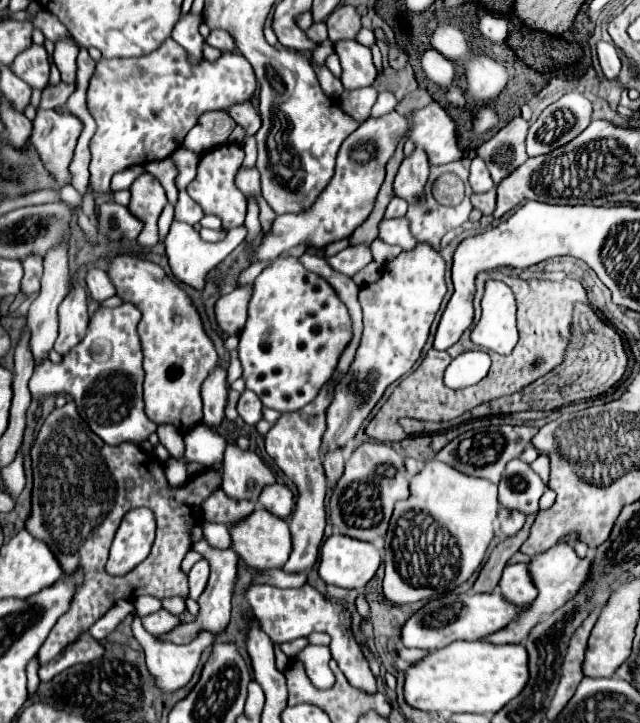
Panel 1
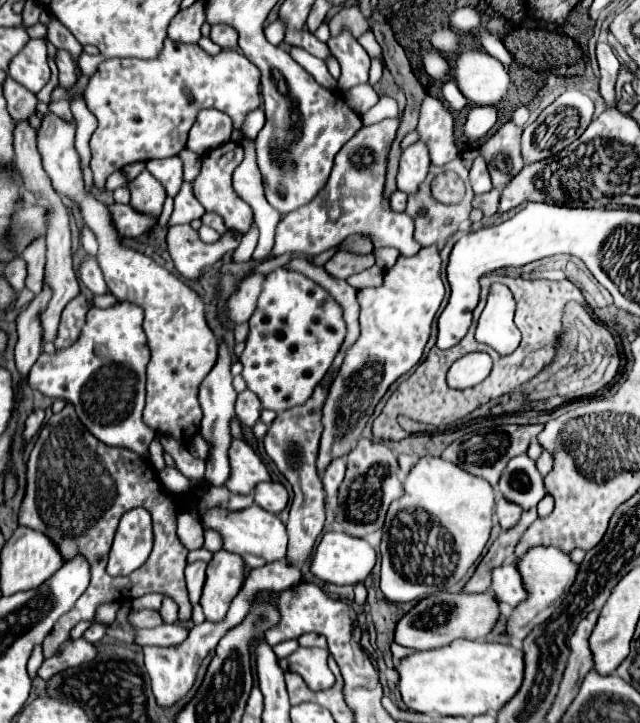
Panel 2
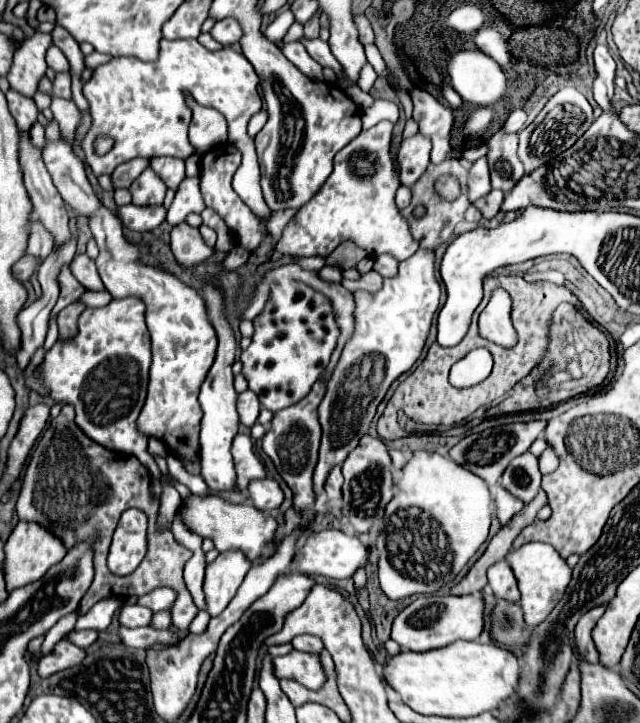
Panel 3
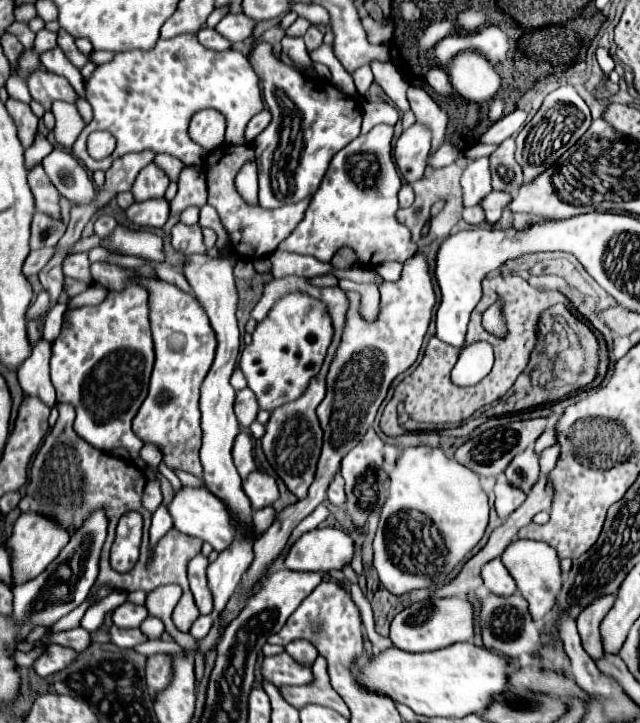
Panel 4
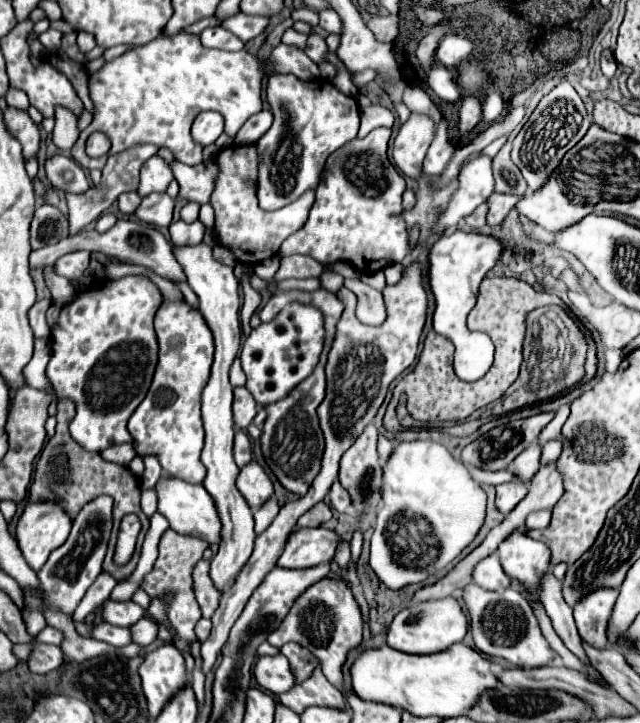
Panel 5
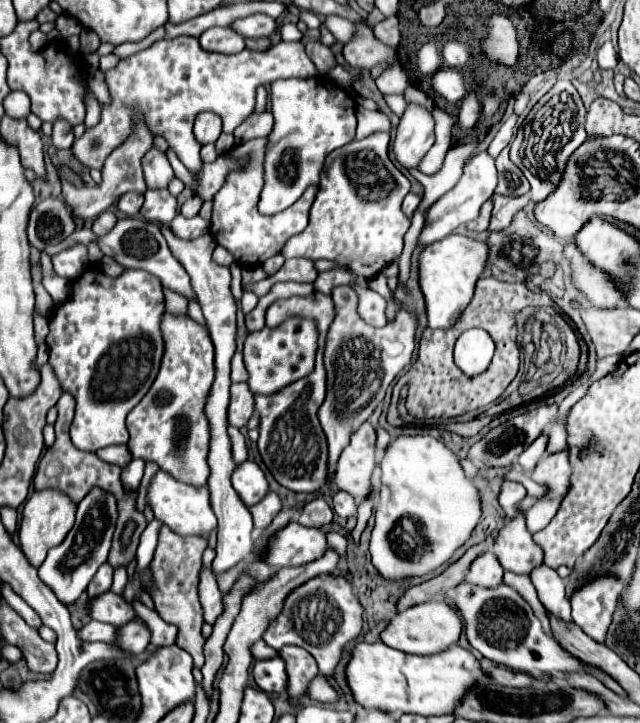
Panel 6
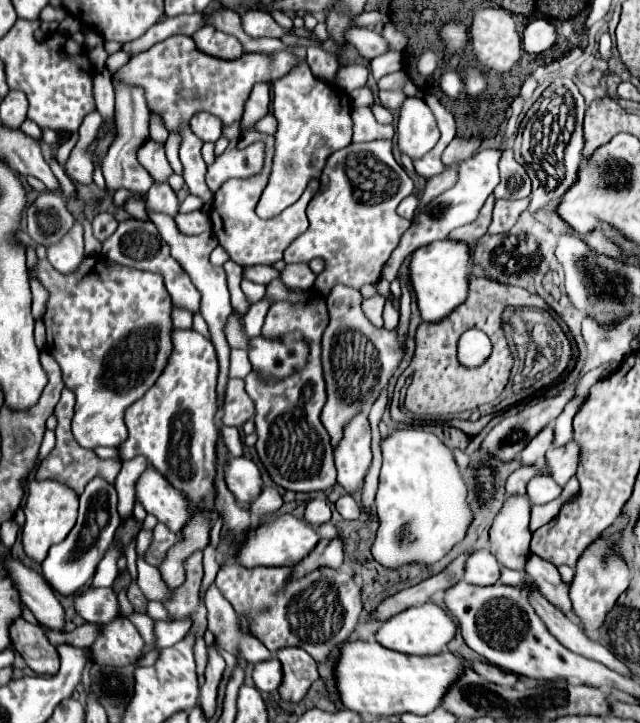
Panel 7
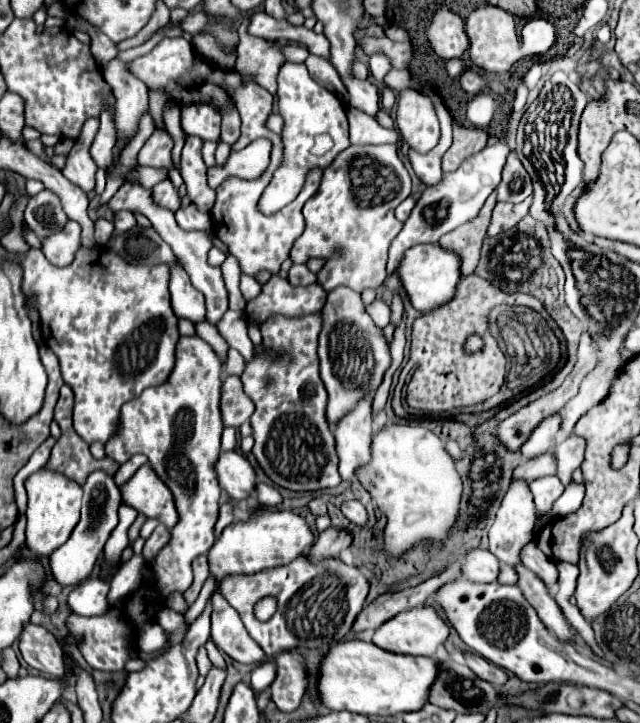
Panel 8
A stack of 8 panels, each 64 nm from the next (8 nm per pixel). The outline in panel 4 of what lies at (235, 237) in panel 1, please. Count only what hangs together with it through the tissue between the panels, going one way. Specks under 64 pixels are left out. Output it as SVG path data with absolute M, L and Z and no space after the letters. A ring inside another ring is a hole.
M178 222L172 228L172 246L176 250L180 250L184 256L206 252L206 246L202 242L202 228L200 228L200 224L186 226L186 224Z

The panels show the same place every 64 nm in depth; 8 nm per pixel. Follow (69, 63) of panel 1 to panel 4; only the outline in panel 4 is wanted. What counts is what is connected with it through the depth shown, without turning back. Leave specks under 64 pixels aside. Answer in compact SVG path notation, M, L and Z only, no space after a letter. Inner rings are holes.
M43 70L30 72L26 76L26 84L30 90L32 100L36 100L38 104L42 104L42 108L48 112L54 100L62 100L62 102L70 102L76 104L76 92L70 86L68 80L64 80L62 76Z

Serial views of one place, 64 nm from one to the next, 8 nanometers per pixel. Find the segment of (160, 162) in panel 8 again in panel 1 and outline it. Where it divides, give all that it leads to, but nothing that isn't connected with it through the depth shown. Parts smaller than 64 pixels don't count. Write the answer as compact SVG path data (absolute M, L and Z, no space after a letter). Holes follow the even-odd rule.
M144 172L134 180L134 184L130 186L130 192L132 192L132 198L130 198L128 208L134 216L138 216L144 222L144 230L140 232L138 242L150 248L158 242L156 222L158 222L162 208L168 202L164 188L152 174Z

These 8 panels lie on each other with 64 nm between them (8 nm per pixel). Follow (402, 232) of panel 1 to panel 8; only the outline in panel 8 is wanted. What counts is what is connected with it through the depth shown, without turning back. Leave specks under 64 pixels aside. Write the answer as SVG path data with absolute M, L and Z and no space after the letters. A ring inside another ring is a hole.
M348 146L324 170L318 192L306 202L304 206L306 228L302 236L294 242L290 258L294 262L306 262L308 258L324 258L326 264L318 272L317 280L326 292L338 286L348 286L356 292L362 292L366 288L376 290L386 278L388 246L394 240L394 236L402 230L402 222L396 220L394 210L406 196L410 196L410 186L412 186L410 174L406 172L402 160L398 158L394 146ZM340 248L344 250L342 254L338 254Z

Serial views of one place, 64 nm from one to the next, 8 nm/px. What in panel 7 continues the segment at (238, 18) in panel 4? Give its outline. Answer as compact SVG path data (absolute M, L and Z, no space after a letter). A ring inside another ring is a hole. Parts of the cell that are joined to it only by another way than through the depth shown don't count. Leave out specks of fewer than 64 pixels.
M254 10L254 12L248 12L246 16L242 16L242 28L252 38L264 38L264 36L282 38L288 34L288 30L278 26L274 22L274 18L264 10Z

